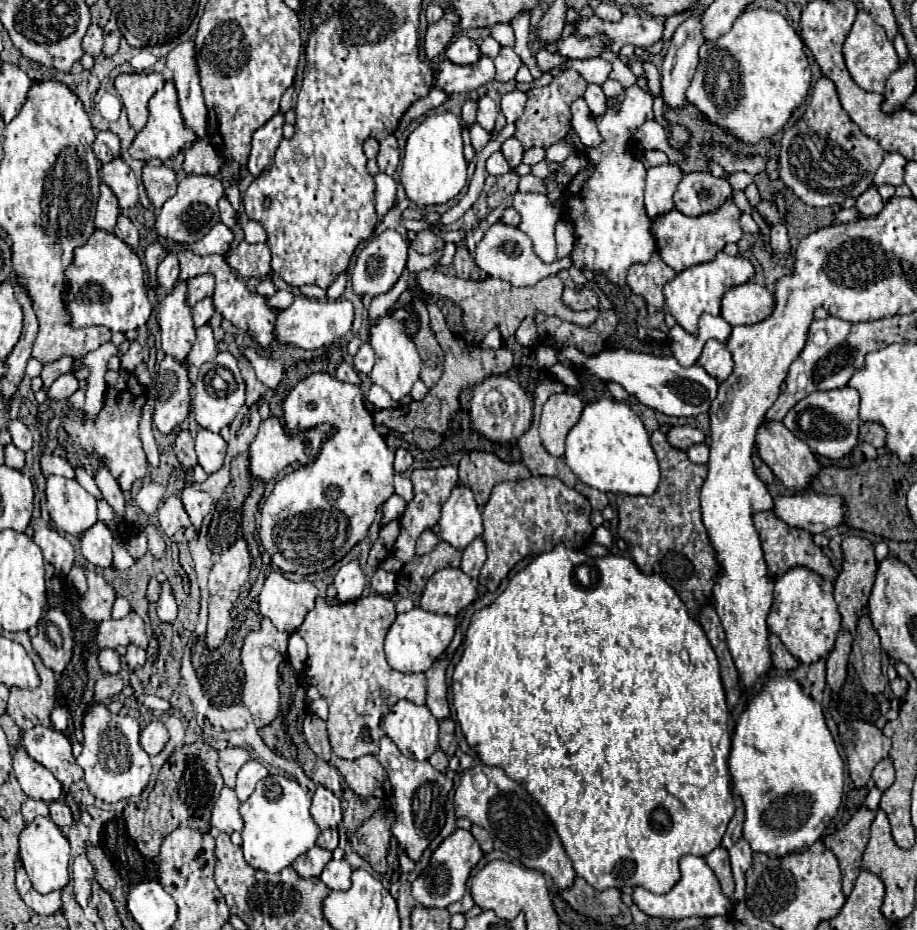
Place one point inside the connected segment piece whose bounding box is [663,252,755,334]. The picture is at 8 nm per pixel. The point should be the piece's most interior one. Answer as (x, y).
(699, 289)

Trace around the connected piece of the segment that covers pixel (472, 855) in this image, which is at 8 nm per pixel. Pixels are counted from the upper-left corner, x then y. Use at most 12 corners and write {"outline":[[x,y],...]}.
{"outline":[[457,828],[413,880],[411,896],[427,908],[463,898],[483,852]]}

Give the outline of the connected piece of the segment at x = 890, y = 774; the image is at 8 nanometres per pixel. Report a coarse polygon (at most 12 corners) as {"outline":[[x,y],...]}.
{"outline":[[889,758],[873,768],[875,786],[885,792],[895,782]]}

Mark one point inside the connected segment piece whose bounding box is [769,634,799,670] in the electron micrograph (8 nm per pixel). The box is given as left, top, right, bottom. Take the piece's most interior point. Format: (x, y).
(782, 659)

